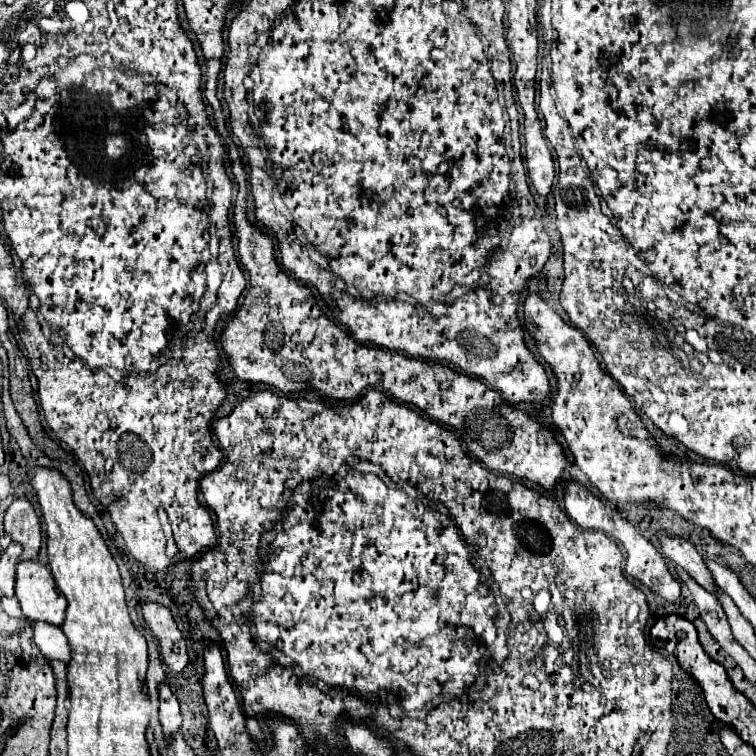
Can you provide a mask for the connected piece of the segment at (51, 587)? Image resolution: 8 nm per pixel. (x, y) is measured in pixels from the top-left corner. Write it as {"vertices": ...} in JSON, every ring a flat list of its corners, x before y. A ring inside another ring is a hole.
{"vertices":[[37,560,17,564,15,596,19,598,23,616,29,620,43,620,55,626,63,624,67,600,59,594,51,572]]}

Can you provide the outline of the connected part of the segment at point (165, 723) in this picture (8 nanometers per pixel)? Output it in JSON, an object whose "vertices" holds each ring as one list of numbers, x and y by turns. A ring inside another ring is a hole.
{"vertices":[[167,684,159,686,159,722,161,722,163,734,167,738,171,738,175,732,179,732,181,722,183,722,179,702]]}

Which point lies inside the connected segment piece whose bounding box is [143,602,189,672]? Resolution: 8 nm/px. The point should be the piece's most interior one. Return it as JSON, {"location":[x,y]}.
{"location":[172,644]}

